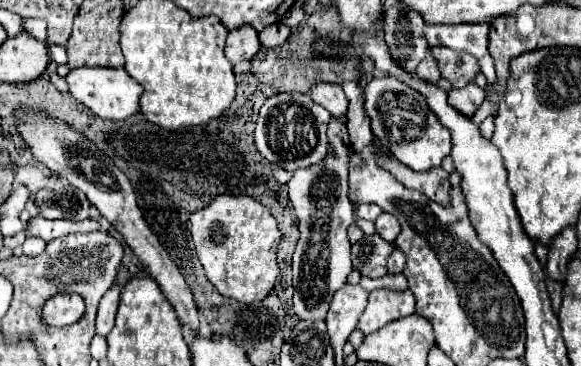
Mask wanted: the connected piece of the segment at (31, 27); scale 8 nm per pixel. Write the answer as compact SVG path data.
M26 18L24 20L24 30L28 34L34 34L34 38L38 38L38 40L46 40L46 36L48 36L48 22L46 20Z

